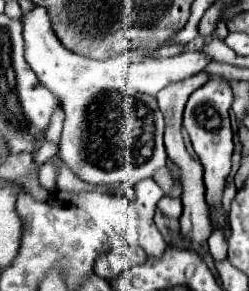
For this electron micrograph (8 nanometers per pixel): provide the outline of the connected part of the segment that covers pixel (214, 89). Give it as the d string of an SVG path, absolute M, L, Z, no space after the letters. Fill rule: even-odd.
M209 79L205 85L195 89L185 105L183 113L183 127L187 129L193 149L201 159L201 165L205 169L205 187L207 187L207 203L217 203L217 219L221 227L225 229L225 217L221 209L221 195L225 187L225 177L231 169L231 155L233 155L233 131L229 121L229 109L233 105L233 89L225 79Z

